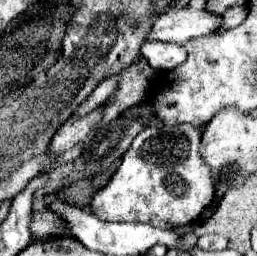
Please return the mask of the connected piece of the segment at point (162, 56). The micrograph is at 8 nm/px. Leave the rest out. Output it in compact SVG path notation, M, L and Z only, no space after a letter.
M144 42L142 56L148 64L156 70L174 70L186 60L186 52L182 44L168 44L168 42Z

